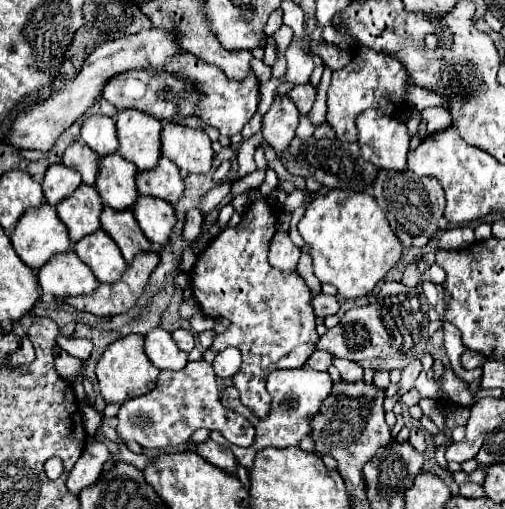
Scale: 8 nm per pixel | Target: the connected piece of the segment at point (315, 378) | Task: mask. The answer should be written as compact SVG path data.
M306 366L304 368L298 368L298 370L274 370L268 380L268 392L272 396L272 406L270 406L270 414L266 418L256 418L256 414L252 414L252 410L248 410L242 402L240 402L240 396L238 396L238 390L234 386L228 386L224 388L222 392L222 404L232 410L232 412L238 412L242 414L246 420L252 422L252 426L256 428L256 440L250 448L238 448L234 444L230 444L222 434L210 434L210 438L226 448L230 448L236 456L236 460L246 468L246 470L252 470L252 462L256 458L256 454L264 448L288 448L288 446L298 446L302 438L310 436L312 434L312 418L320 412L320 406L324 402L324 398L328 398L328 394L332 392L332 386L334 386L334 380L330 378L328 372L316 372L316 370L308 370Z

